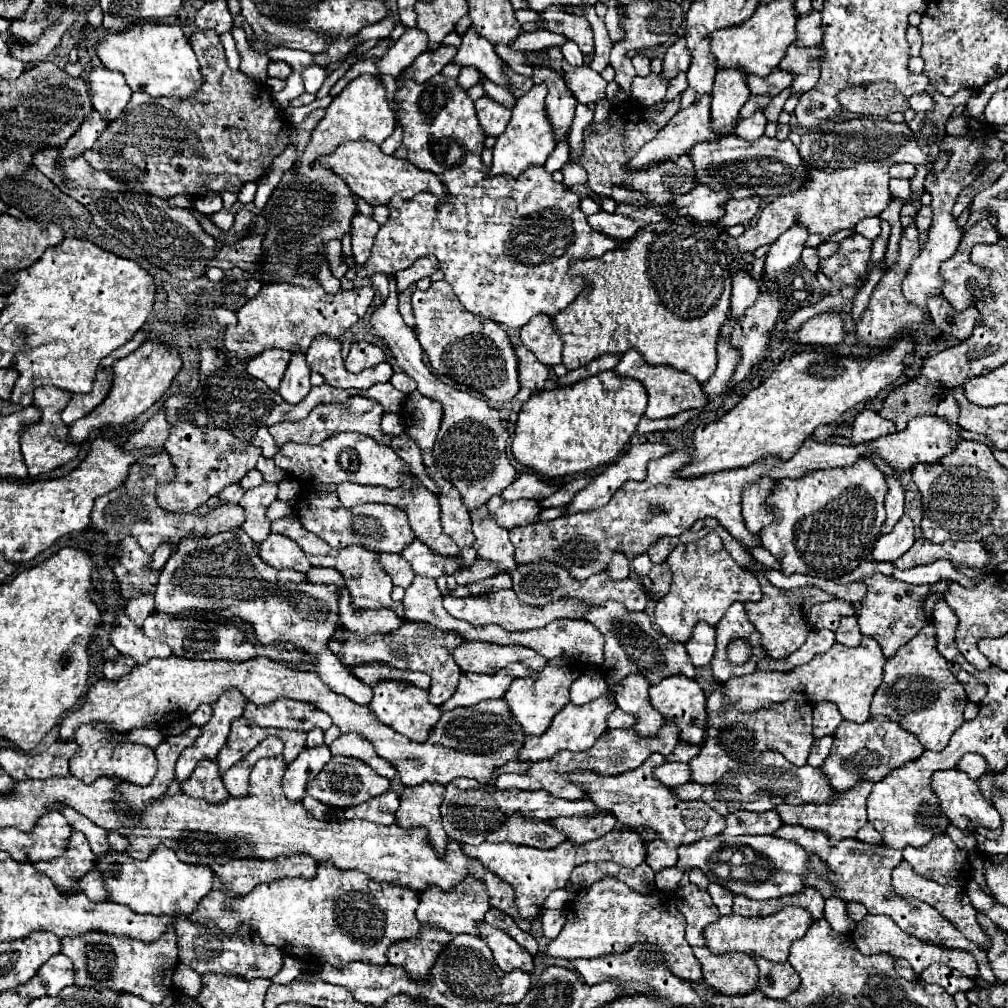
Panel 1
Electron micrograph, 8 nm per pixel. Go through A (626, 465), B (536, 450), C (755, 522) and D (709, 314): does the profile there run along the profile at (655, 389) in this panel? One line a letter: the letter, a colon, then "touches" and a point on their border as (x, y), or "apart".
A: apart
B: touches (639, 382)
C: apart
D: touches (662, 364)

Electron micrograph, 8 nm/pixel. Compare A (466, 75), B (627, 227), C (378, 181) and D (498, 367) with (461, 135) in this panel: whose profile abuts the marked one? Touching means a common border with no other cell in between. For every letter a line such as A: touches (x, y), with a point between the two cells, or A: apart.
A: touches (459, 85)
B: touches (601, 232)
C: touches (424, 192)
D: touches (465, 307)

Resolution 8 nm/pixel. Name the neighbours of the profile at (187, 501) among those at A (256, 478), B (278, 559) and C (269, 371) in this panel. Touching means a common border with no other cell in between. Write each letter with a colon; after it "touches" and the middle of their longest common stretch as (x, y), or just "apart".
A: touches (247, 472)
B: apart
C: apart

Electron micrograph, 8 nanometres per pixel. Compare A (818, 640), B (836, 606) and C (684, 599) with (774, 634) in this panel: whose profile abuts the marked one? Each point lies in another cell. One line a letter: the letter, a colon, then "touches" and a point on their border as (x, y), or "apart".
A: touches (793, 651)
B: touches (812, 606)
C: touches (760, 589)

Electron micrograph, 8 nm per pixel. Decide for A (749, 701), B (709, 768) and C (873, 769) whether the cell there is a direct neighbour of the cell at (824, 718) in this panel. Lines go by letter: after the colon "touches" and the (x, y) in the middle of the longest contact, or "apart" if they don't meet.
A: touches (834, 705)
B: touches (812, 724)
C: touches (837, 726)

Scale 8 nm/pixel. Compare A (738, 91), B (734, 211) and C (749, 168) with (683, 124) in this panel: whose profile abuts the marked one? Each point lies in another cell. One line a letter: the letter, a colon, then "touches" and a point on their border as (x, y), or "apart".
A: touches (710, 117)
B: apart
C: touches (703, 141)

